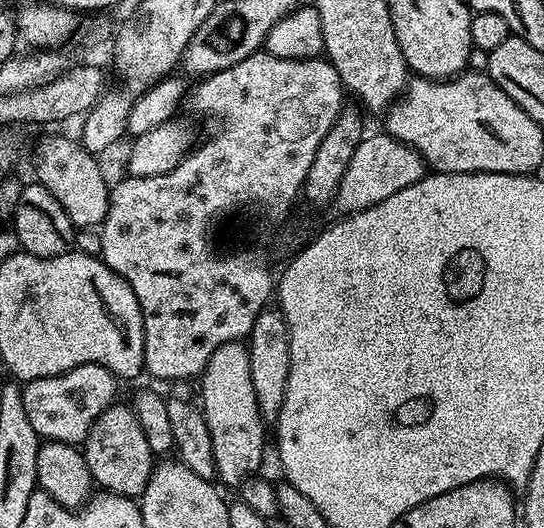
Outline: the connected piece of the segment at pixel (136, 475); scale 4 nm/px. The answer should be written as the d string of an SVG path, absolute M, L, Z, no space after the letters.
M112 405L99 416L88 432L84 453L88 472L103 491L135 500L142 497L156 465L156 456L148 448L148 436L144 436L144 428L129 405Z

